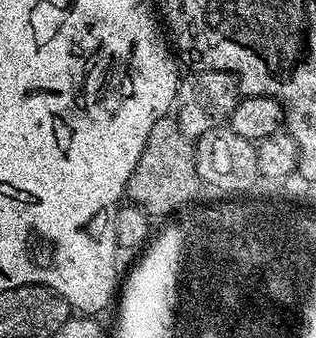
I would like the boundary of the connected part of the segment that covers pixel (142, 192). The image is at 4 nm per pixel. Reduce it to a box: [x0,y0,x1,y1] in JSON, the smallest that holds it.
[126,117,196,211]

